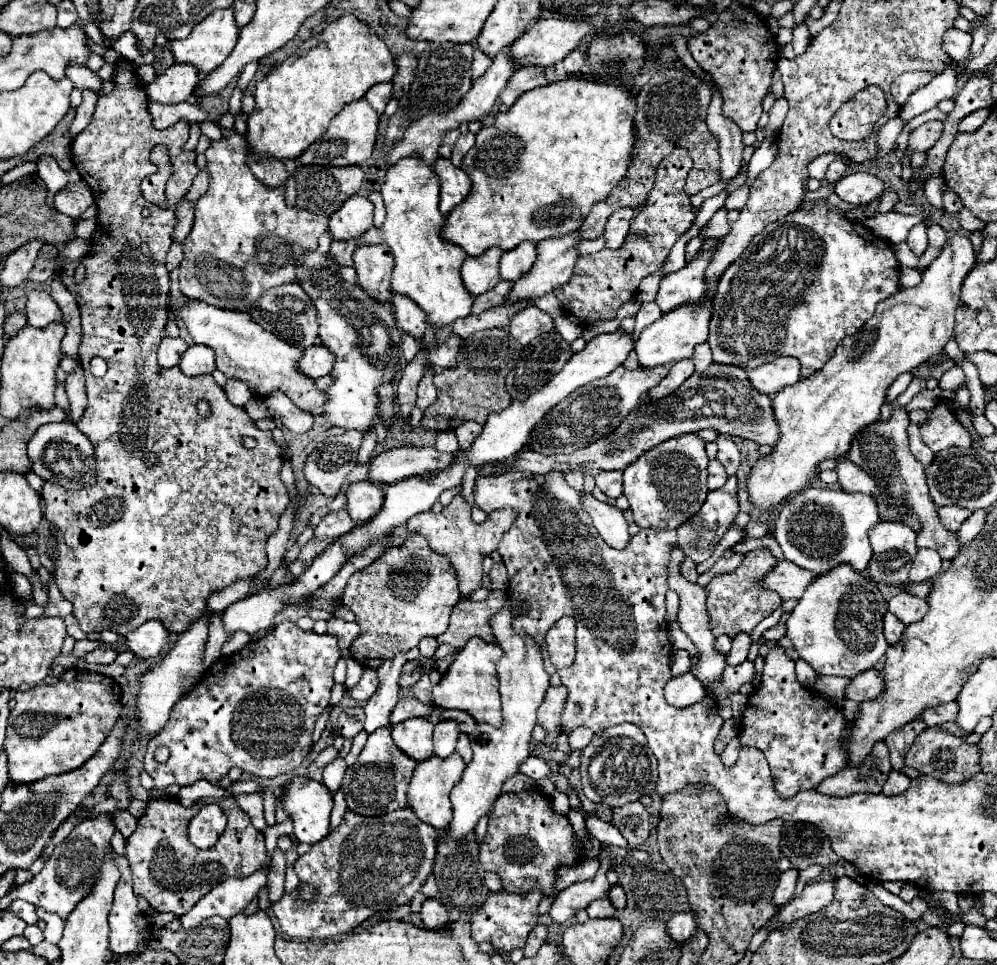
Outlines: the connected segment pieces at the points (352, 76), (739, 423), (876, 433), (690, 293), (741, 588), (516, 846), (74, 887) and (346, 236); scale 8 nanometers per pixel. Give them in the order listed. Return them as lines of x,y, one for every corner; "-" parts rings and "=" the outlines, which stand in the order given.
344,14
324,28
322,34
312,38
308,50
298,50
288,56
282,64
272,68
262,80
256,82
256,108
248,116
248,152
258,158
294,160
304,154
304,150
320,140
330,124
330,120
350,102
362,98
374,84
390,82
396,74
396,64
386,48
386,44
374,34
374,30
358,22
352,14
=
734,366
734,378
710,378
710,376
696,376
692,374
672,396
666,396
654,404
638,404
626,420
618,424
608,436
588,444
588,448
576,450
574,454
558,454
558,456
544,456
532,450
524,450
516,456
514,464
494,464
492,474
506,474
506,472
532,472
532,474
548,474
552,470
566,472
574,466
590,468
590,470
624,470
628,464
638,460
644,452
652,446
680,434
698,432
704,428
714,428
726,436
738,436
746,440
754,440
758,444
774,446
780,438
780,428
774,418
772,400
762,392
756,392
748,382
748,376
742,368
=
894,408
892,416
886,422
876,422
876,424
870,424
868,428
862,428
856,434
856,440
852,440
850,452
846,456
850,462
860,466
864,472
868,472
876,480
884,482
892,496
904,498
908,504
906,508
914,510
918,514
918,518
922,522
922,530
918,534
916,542
920,548
932,548
942,556
942,560
952,560
960,552
962,544
958,540
958,534
948,532
938,520
934,502
928,496
924,466
914,458
914,454
908,448
908,432
906,432
908,426
910,426
910,418
908,418
906,408
=
700,250
688,266
662,278
660,290
656,296
656,304
660,306
660,310
664,314
680,308
684,304
698,302
702,298
704,288
706,288
704,274
706,274
712,254
714,254
714,250
=
758,548
758,550
748,552
742,564
734,572
718,574
710,580
710,584
706,586
706,592
708,592
706,608
708,608
708,618
710,618
710,630
714,636
726,634
734,638
740,632
750,634
766,616
770,616
782,604
782,598
776,596
776,592
762,586
764,576
772,572
776,562
778,560
772,556
768,548
=
530,788
520,794
502,794
492,804
486,836
480,844
480,864
488,872
496,872
504,890
526,894
540,882
544,896
554,888
556,870
578,862
578,844
566,816
552,810
550,800
=
100,814
94,820
82,820
80,824
74,826
70,836
62,844
56,846
56,850
54,850
52,858
48,860
48,864
44,866
44,870
40,874
36,874
30,882
18,886
16,892
10,890
4,896
4,900
8,902
8,906
18,898
28,900
32,904
42,906
44,910
48,910
52,914
58,914
64,920
76,908
76,904
86,894
90,894
90,890
98,878
104,854
108,850
112,850
110,838
114,832
116,832
116,828
114,828
114,822
108,818
108,814
=
356,194
352,200
346,200
344,206
340,206
328,220
328,232
334,240
350,240
358,238
366,230
372,228
372,212
374,204

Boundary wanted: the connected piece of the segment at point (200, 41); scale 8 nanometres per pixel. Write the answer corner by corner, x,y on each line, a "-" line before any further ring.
232,8
216,10
216,12
210,12
210,16
206,16
200,24
196,24
196,28
192,30
192,36
188,36
184,40
174,40
172,42
172,52
174,52
176,62
194,64
200,72
208,74
228,58
228,54
236,46
236,36
238,34
240,34
240,28
234,20

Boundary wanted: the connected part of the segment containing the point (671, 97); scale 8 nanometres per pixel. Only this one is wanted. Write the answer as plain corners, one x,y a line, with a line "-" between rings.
658,70
638,92
636,96
636,114
634,114
634,130
636,130
636,152
632,152
632,164
624,176
624,180
618,182
618,186
610,192
610,196
604,202
598,202
592,206
590,214
586,216
584,224
580,226
580,234
582,238
594,240
598,236
604,234
604,226
606,220
612,212
620,210
620,208
638,208
644,206
648,200
648,192
652,190
654,184
654,176
656,176
656,168
662,162
662,158
672,152
674,148
686,148
692,156
693,166
690,170
686,184
685,192
688,196
694,196
696,192
720,182
720,154
718,154
718,144
716,144
716,136
712,136
704,124
704,116
708,110
708,104
712,100
712,90
698,80
694,74
686,74
680,70

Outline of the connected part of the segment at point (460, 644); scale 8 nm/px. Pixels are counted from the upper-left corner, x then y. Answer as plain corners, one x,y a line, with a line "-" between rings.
492,590
490,596
482,602
474,602
474,600
460,600
450,616
450,626
444,634
440,634
436,640
440,644
450,644
454,648
464,648
464,644
478,636
484,642
494,642
494,636
490,632
488,620
504,606
506,602
506,592
500,590

